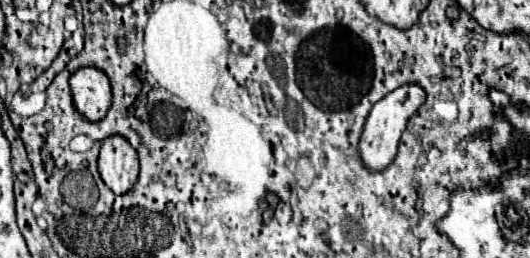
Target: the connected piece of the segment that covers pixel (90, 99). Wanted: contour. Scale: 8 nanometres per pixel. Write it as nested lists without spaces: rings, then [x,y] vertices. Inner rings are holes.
[[[80,68],[70,78],[70,90],[74,108],[90,122],[98,122],[106,116],[112,104],[112,92],[108,76],[98,68]]]

